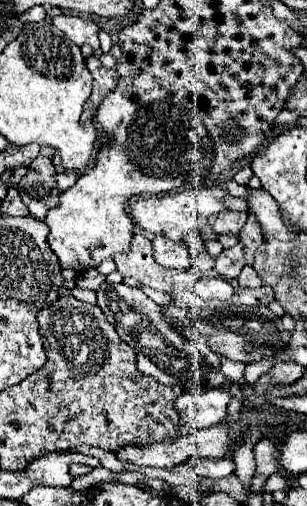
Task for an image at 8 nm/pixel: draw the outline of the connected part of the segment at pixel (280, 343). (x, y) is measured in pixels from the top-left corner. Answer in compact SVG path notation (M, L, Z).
M173 303L161 307L163 319L167 323L175 325L177 331L189 339L189 341L203 341L209 345L211 351L233 359L241 363L255 363L265 357L273 357L277 351L283 351L289 345L291 333L283 329L281 319L273 315L271 309L267 307L247 307L247 305L233 305L233 303L223 303L223 309L205 309L205 311L195 311L195 309L181 309Z

